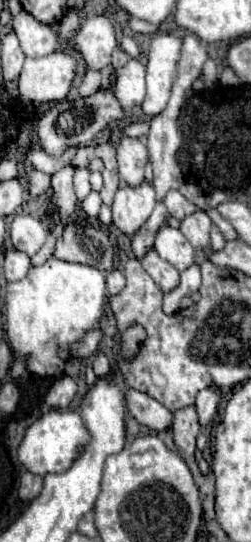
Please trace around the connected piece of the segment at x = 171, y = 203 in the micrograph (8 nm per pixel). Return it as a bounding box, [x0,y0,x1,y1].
[163,189,197,219]

